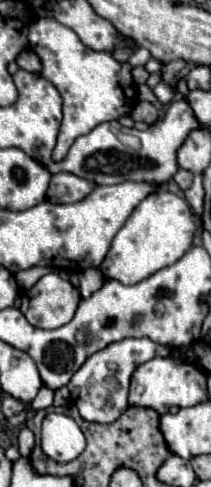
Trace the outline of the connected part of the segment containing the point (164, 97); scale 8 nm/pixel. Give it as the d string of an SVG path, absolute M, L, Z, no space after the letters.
M159 82L153 92L155 92L155 96L159 98L159 102L169 104L169 102L173 100L173 96L169 96L169 90L175 90L175 86L171 86L171 84L167 84L167 82Z

